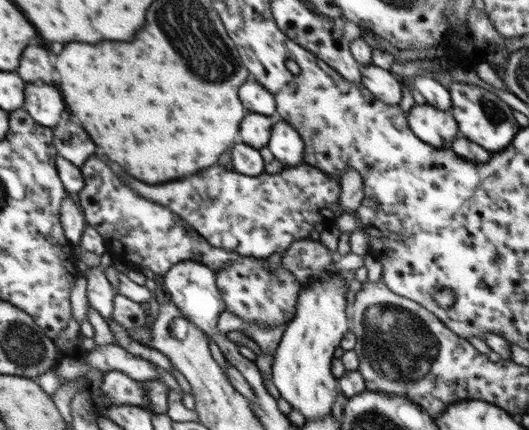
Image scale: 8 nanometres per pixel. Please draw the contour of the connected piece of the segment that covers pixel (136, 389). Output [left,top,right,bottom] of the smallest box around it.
[102,370,150,410]

